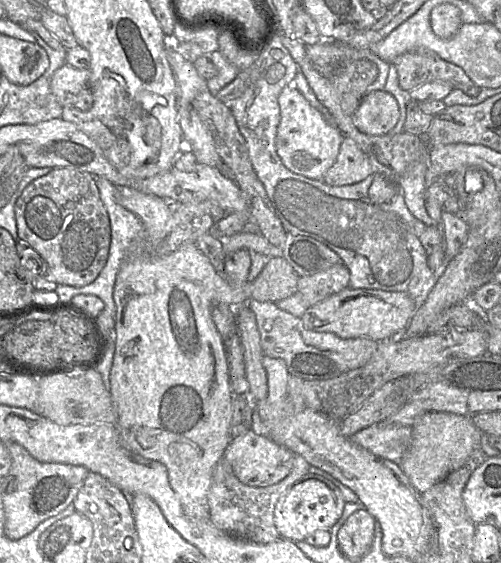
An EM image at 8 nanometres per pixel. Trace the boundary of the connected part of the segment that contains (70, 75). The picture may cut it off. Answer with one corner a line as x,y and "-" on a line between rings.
64,64
52,75
50,88
62,107
74,106
82,89
89,86
90,72

